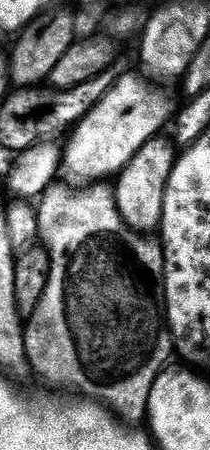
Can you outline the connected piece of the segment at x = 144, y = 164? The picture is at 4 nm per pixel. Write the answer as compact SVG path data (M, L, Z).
M164 135L151 137L115 178L116 206L122 219L132 229L145 235L160 228L160 220L164 214L166 187L176 166L178 149L169 138L168 141Z

